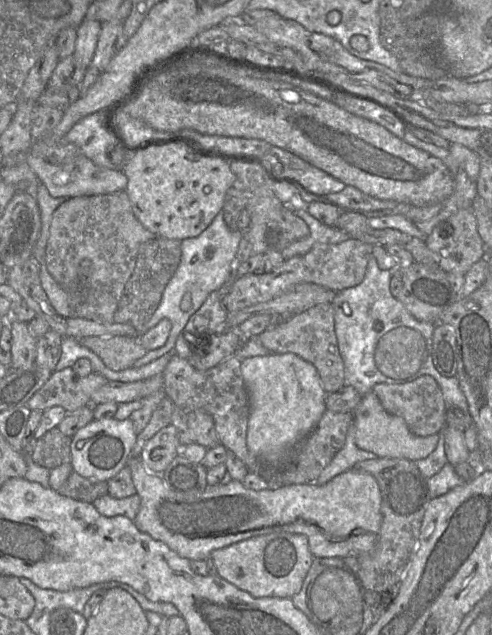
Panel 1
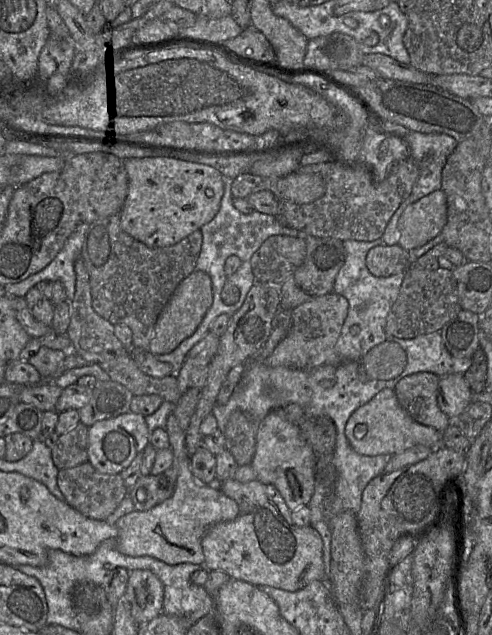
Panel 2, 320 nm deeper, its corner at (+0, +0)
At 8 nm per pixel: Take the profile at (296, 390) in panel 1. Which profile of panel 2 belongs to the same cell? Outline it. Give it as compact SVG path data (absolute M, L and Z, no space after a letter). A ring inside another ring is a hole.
M276 410L260 422L251 467L257 481L273 485L279 491L290 511L309 504L315 491L316 456L302 438L299 426L287 421Z

